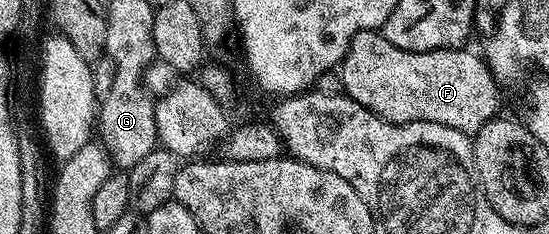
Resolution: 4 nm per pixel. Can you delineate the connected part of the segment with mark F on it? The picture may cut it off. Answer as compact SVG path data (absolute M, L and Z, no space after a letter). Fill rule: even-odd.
M361 30L350 42L348 52L342 57L342 86L346 97L356 100L372 113L387 118L390 122L435 122L454 126L467 136L478 133L478 129L488 124L499 113L498 86L490 67L470 48L461 50L433 50L432 52L408 52L388 44L388 40L378 30Z

